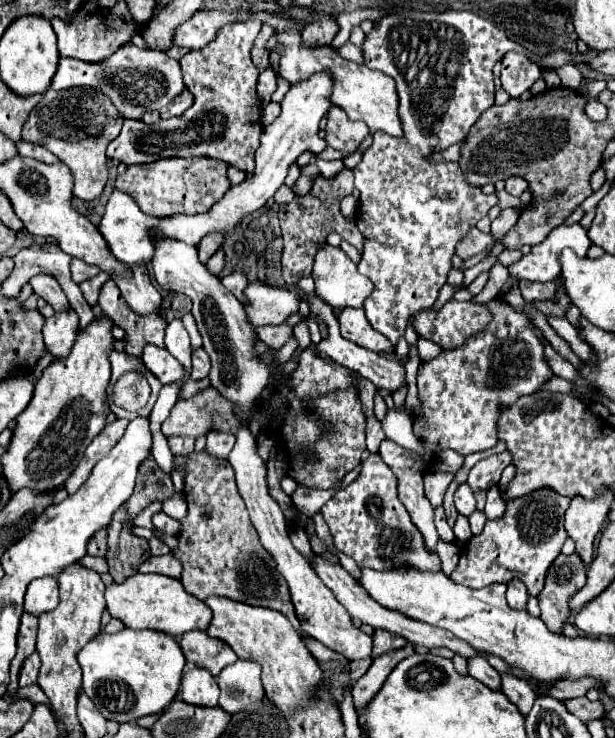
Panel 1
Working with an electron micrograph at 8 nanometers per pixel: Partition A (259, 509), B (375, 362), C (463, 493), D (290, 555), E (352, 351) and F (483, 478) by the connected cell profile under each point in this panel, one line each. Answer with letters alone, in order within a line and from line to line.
A D
B E
C
F

